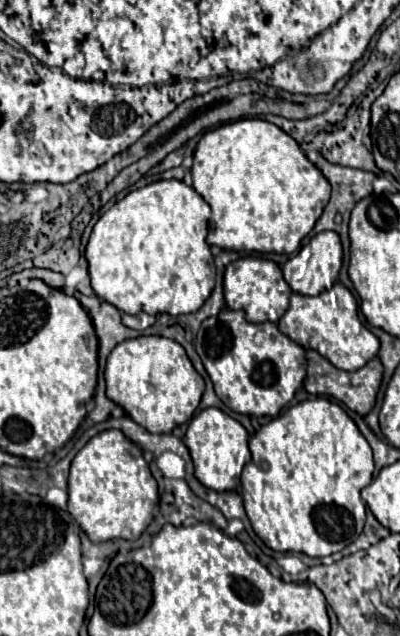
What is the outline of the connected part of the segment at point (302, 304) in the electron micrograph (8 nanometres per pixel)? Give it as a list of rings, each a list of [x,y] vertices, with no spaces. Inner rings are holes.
[[[341,287],[341,307],[335,301],[333,293],[323,293],[317,297],[307,297],[293,293],[289,299],[289,309],[279,319],[279,329],[291,337],[295,343],[305,349],[315,349],[323,357],[327,357],[337,369],[357,371],[367,361],[377,355],[379,341],[377,337],[359,321],[357,317],[357,301],[347,287]]]

